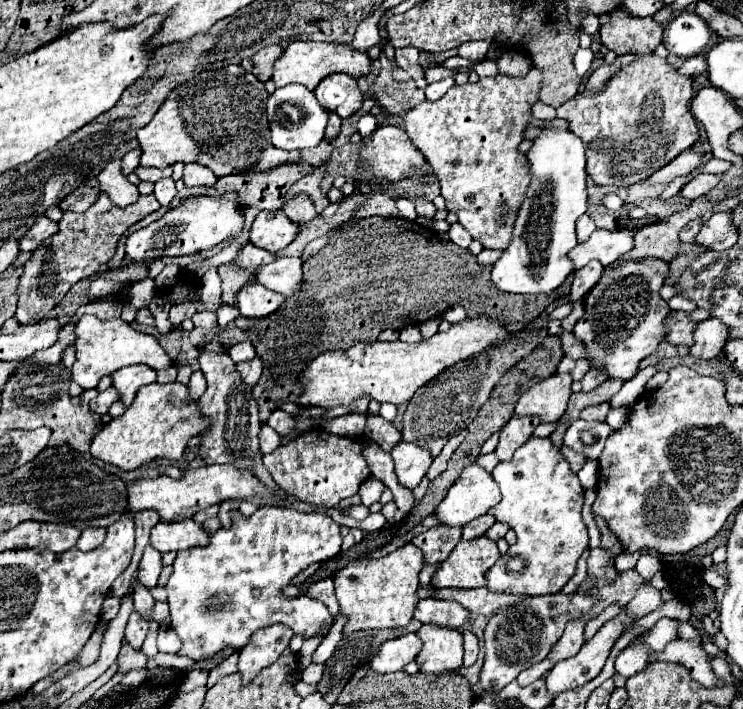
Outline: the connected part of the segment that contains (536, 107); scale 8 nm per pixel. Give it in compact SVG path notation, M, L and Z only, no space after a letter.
M535 102L531 106L531 114L537 120L551 120L551 118L555 118L555 108L553 106L547 106L543 102Z

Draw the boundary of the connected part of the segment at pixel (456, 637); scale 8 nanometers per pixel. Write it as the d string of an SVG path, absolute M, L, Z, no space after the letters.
M425 624L419 628L417 636L423 642L423 650L417 654L415 662L421 672L433 676L455 672L463 664L463 636L453 628L437 628Z

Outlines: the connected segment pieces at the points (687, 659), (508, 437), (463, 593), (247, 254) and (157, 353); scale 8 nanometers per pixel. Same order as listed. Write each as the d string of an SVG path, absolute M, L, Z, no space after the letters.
M675 640L671 644L667 644L665 652L651 652L651 660L667 660L667 662L679 662L683 666L689 668L693 680L697 680L701 686L705 688L713 688L717 686L717 676L713 674L713 668L709 664L709 656L707 652L689 640Z
M513 416L499 432L499 446L495 450L497 458L511 460L513 452L531 438L539 422L539 416Z
M481 587L471 590L465 589L434 589L434 598L441 600L455 600L461 602L471 614L485 614L491 616L499 608L517 604L525 596L513 596L513 594L495 594L487 587Z
M247 244L233 262L239 262L237 266L243 266L243 270L257 270L263 264L271 264L271 260L275 260L275 258L279 258L279 256L269 254L267 250L259 250L253 244Z
M83 316L77 326L75 348L77 348L77 360L73 364L73 382L77 382L85 390L97 388L97 384L103 376L111 376L113 372L117 372L123 366L145 364L153 370L165 370L165 368L173 366L173 360L161 348L159 340L155 336L133 330L121 318L103 322L95 316Z

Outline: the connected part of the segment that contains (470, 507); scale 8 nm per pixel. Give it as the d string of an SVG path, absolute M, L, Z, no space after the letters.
M475 462L461 472L435 514L443 524L463 528L471 520L487 514L499 500L501 492L493 476Z

